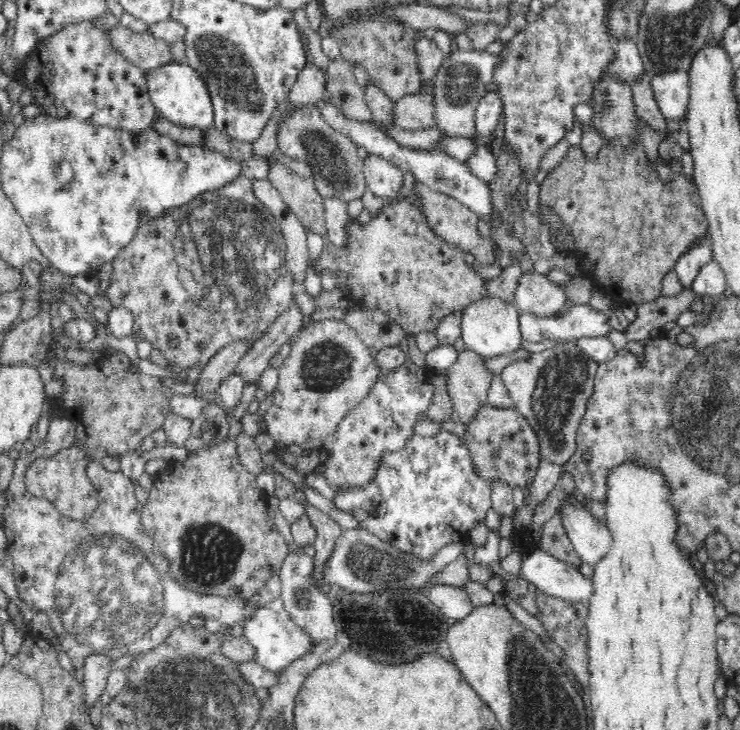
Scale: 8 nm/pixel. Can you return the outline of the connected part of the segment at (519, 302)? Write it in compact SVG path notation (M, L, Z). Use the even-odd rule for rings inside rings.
M522 272L514 290L513 305L521 313L531 313L540 317L552 317L570 306L566 293L538 272Z

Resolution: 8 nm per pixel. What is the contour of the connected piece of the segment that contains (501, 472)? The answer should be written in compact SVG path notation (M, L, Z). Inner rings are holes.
M490 404L480 406L468 420L464 432L465 448L472 458L472 471L490 483L504 481L506 485L526 488L536 476L541 458L540 437L516 408L496 408Z

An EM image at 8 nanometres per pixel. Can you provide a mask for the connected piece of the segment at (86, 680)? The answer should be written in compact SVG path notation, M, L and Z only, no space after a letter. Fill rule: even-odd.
M93 652L84 660L81 678L84 685L85 702L88 707L94 706L103 694L114 658L104 652Z

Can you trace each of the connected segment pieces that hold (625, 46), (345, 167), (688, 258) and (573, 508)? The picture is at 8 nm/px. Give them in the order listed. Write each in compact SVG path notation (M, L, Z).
M620 39L615 47L615 59L612 58L608 64L609 74L611 76L619 76L619 78L629 78L630 80L641 79L645 72L645 66L637 43L632 39Z
M318 103L291 106L294 114L284 116L278 124L277 149L286 156L307 161L311 165L311 171L314 173L313 182L322 197L336 196L346 202L360 199L366 189L363 169L366 165L366 154L358 149L352 139L348 139L327 123Z
M707 229L706 232L704 232L704 236L692 240L690 248L682 253L682 256L678 256L675 270L682 286L691 288L692 280L696 278L696 274L700 272L700 268L713 259L711 244L711 237Z
M568 495L564 498L562 506L556 509L555 515L560 517L561 528L576 554L583 562L594 565L608 552L612 544L610 531L592 515L583 499L575 504L566 500Z

